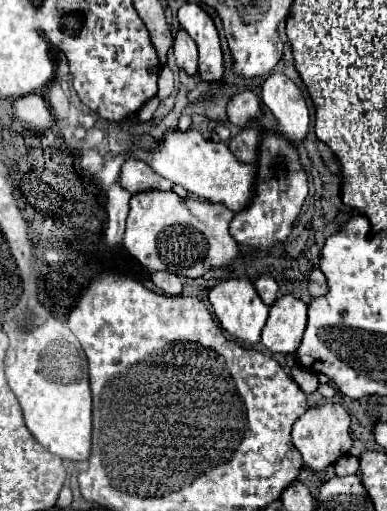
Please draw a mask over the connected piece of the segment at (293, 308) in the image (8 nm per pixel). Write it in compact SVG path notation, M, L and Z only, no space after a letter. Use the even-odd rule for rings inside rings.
M291 294L281 296L271 308L263 326L261 344L273 354L293 354L301 344L307 326L307 304Z

